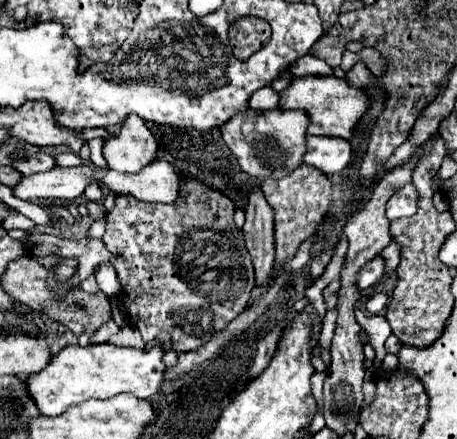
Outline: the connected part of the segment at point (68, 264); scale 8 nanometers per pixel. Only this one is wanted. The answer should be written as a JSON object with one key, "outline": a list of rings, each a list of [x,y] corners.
{"outline":[[[64,258],[58,266],[56,266],[56,274],[60,280],[70,278],[76,272],[76,260],[74,258]]]}

